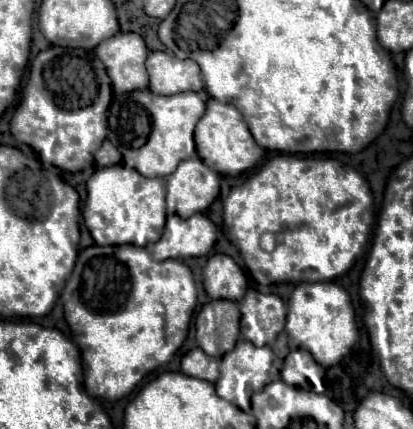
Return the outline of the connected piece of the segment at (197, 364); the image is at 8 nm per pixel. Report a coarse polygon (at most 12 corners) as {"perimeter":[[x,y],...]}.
{"perimeter":[[202,348],[182,358],[186,376],[216,382],[218,360]]}

